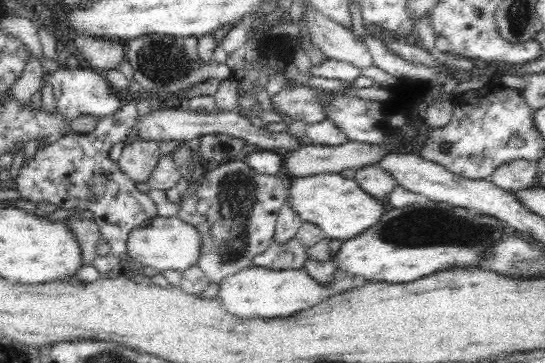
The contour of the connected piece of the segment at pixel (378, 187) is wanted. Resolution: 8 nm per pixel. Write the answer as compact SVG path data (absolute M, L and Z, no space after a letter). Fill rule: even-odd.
M372 165L357 169L354 180L367 195L381 201L384 201L397 185L396 179L388 174L388 171Z

